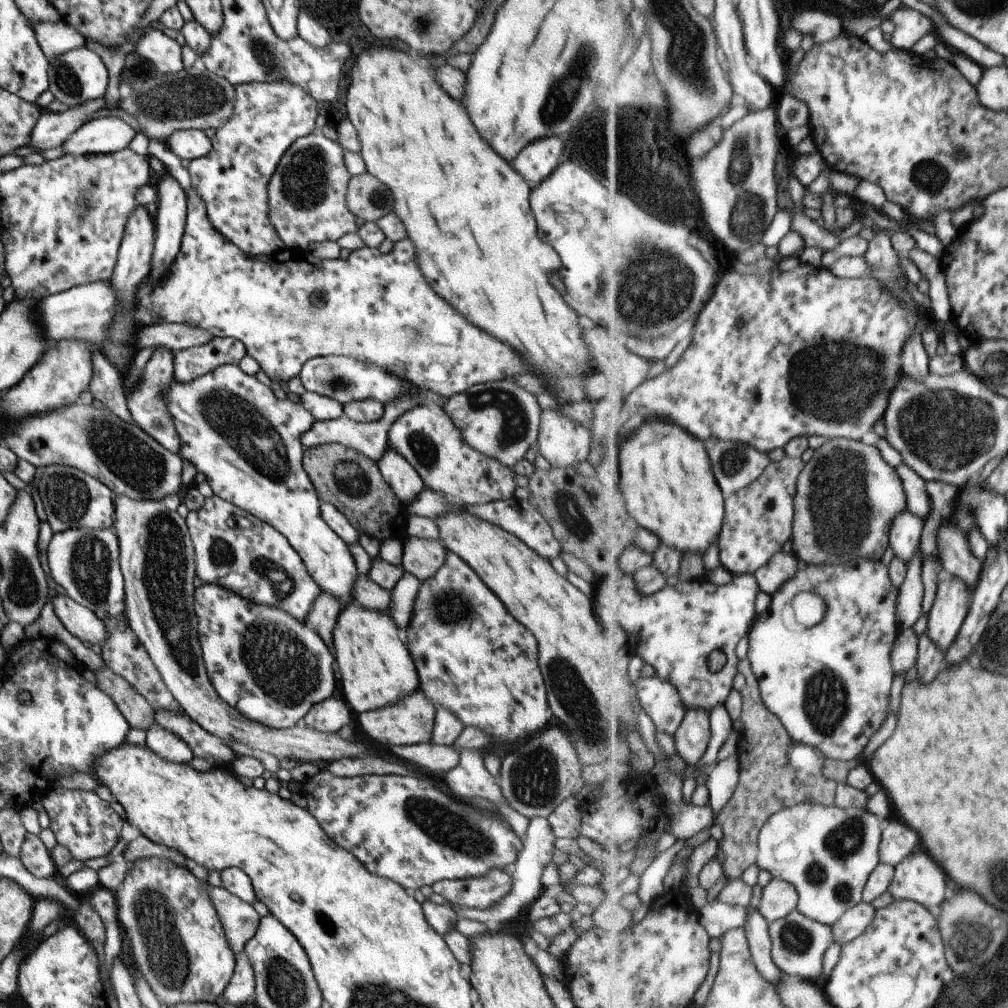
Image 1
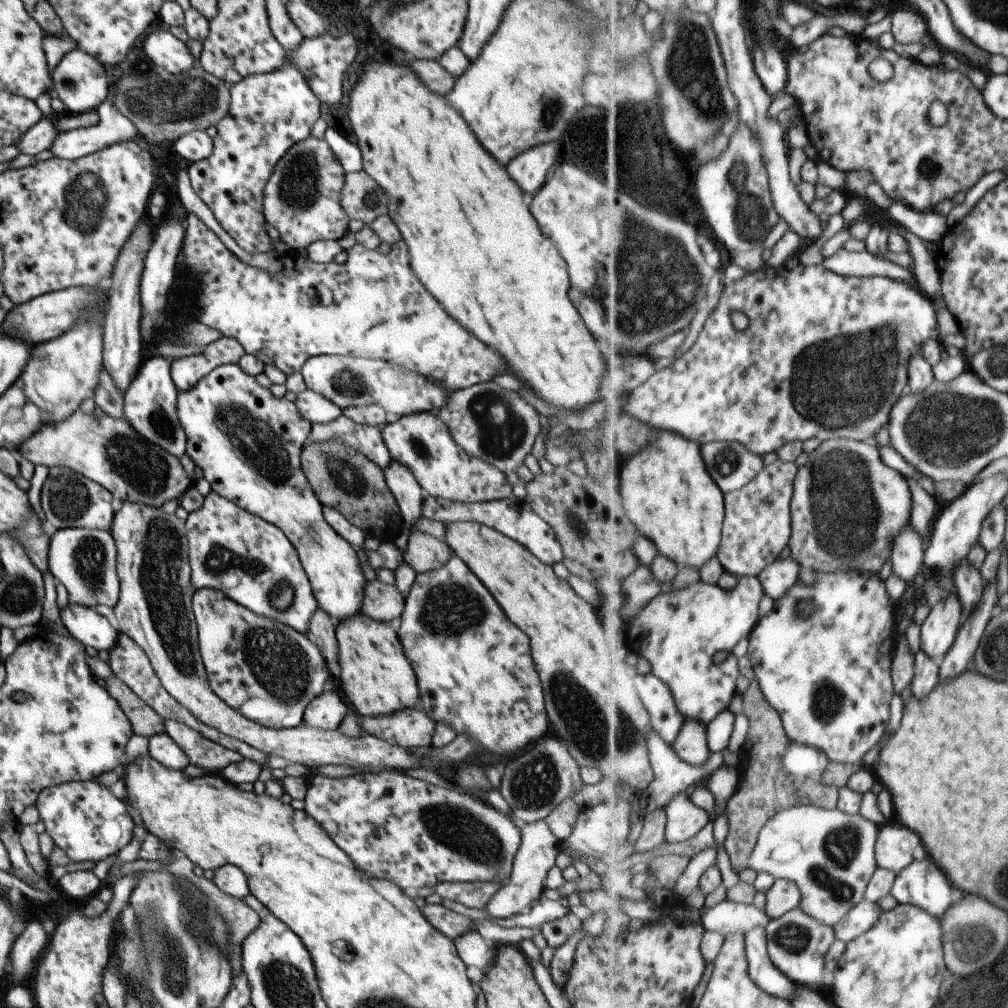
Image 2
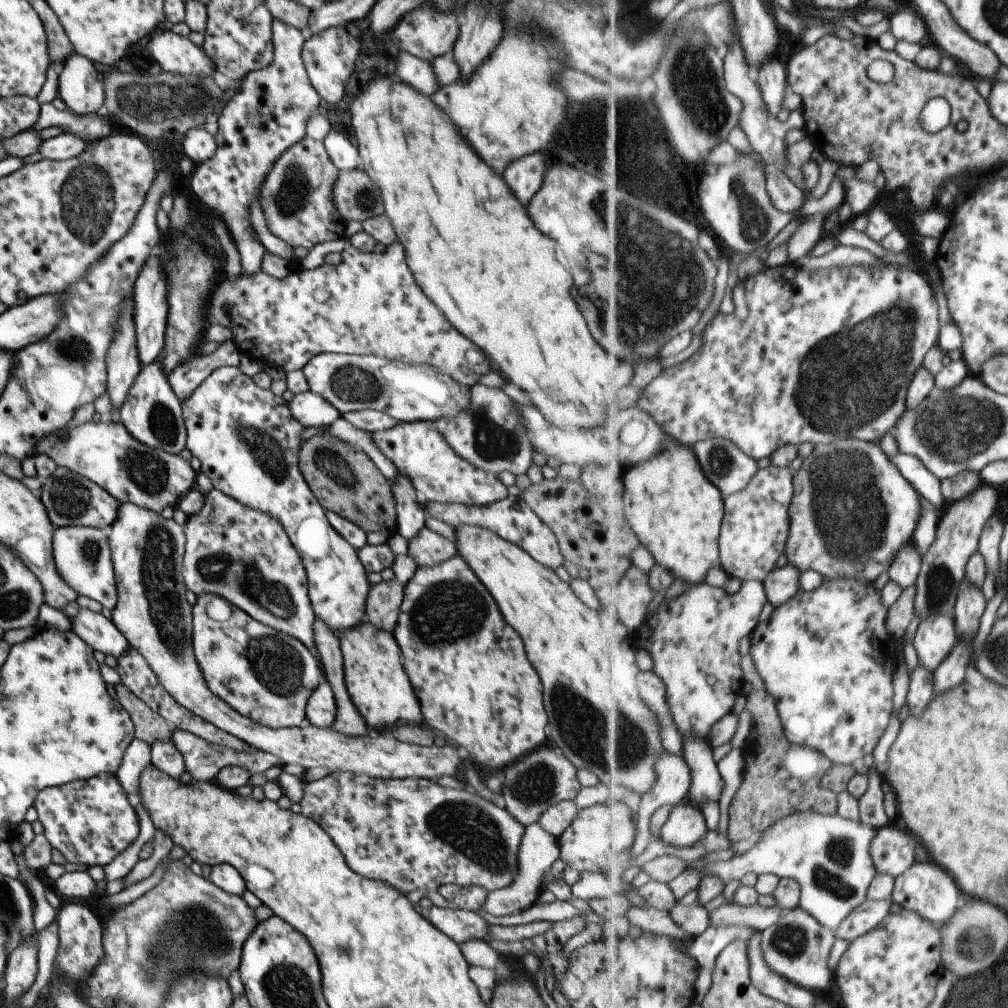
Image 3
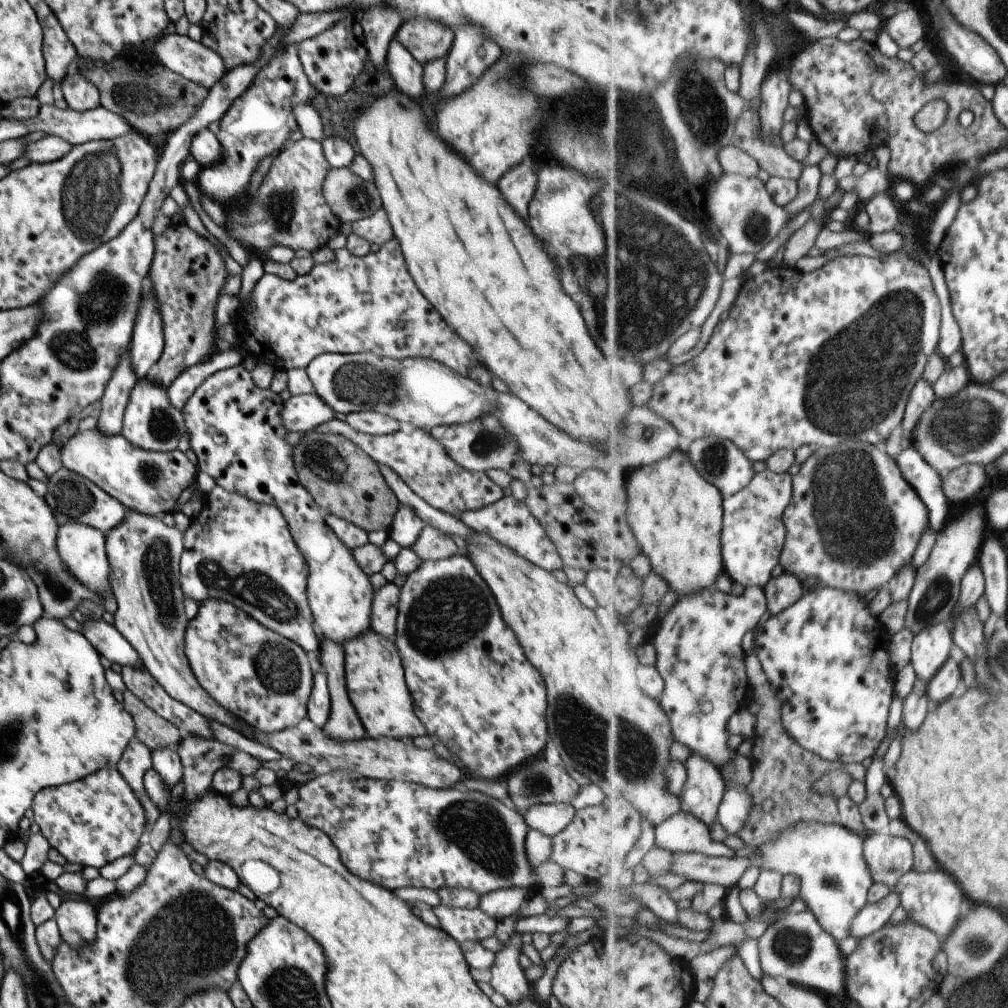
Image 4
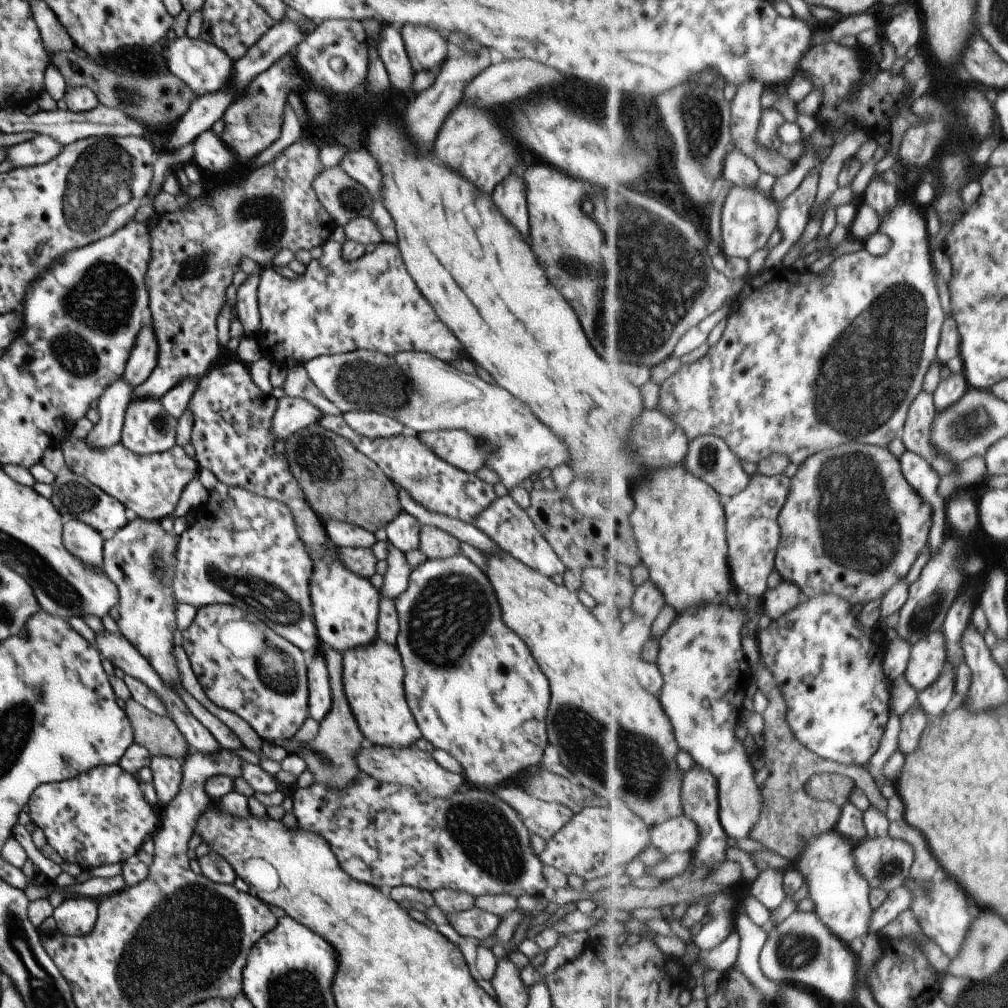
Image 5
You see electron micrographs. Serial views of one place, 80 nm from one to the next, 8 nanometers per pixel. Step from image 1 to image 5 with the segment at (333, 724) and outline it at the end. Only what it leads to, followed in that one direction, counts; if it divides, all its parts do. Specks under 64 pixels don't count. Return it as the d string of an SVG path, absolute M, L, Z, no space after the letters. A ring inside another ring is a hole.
M320 650L306 655L306 679L308 682L308 716L321 722L330 709L331 697L328 672Z

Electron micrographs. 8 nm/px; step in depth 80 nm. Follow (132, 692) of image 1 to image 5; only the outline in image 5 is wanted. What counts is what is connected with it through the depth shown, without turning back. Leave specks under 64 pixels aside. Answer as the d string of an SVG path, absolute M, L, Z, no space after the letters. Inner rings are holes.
M131 697L124 702L123 710L131 723L132 740L144 746L150 755L167 755L168 757L183 761L184 756L189 753L188 744L169 717L152 713L144 706L137 704Z

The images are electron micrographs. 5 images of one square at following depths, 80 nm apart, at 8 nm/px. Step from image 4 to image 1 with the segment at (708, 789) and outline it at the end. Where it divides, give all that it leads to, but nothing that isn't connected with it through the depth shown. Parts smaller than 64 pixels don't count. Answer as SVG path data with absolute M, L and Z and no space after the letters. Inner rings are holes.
M700 708L688 709L675 734L679 754L689 765L701 761L710 745L711 735L710 712Z

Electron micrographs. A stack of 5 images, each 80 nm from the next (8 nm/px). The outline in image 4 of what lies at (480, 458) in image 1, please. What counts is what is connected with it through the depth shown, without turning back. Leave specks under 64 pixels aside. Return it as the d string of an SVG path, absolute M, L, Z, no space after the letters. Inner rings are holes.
M333 417L327 422L305 432L288 432L285 441L295 446L307 433L338 434L353 442L376 463L388 466L407 486L429 506L451 515L462 510L475 510L497 502L503 493L501 487L493 483L485 473L465 470L449 458L446 450L427 430L414 428L409 433L395 431L384 435L368 435L353 430L342 417Z

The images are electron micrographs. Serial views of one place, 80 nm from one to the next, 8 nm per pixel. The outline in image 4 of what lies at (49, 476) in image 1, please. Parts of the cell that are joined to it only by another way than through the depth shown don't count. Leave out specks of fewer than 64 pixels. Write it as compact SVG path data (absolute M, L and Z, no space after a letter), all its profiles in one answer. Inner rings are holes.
M63 466L51 476L46 477L44 483L46 490L42 498L50 508L58 526L73 519L77 523L92 526L99 532L106 534L123 520L126 513L126 509L120 502L105 494L85 477L67 470Z

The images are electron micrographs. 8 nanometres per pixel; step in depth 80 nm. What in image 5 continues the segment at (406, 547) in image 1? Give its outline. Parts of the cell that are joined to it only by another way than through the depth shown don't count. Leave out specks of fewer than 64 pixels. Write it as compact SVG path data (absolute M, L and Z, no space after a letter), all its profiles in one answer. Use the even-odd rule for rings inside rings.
M424 525L419 530L419 548L427 559L444 559L459 553L458 540L435 527Z

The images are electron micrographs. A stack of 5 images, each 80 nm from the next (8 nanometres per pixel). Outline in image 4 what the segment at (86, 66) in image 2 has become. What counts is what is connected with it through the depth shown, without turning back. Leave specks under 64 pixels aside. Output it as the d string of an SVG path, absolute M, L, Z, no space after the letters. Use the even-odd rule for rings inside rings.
M73 73L60 80L62 99L75 112L93 110L100 106L98 90L83 75Z

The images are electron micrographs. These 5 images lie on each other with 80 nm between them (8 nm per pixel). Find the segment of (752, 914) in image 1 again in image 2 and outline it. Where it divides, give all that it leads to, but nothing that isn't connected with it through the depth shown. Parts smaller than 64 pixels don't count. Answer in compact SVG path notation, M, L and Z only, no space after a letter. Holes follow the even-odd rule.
M756 926L746 932L746 953L754 981L769 994L792 1002L796 995L795 983L772 961L768 951L768 934L764 926Z

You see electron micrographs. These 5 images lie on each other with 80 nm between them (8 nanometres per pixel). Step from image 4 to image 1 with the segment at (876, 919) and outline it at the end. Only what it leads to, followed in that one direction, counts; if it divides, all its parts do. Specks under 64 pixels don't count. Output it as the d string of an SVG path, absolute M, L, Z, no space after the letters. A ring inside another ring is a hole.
M861 902L856 907L850 908L832 926L834 942L843 946L862 935L873 922L876 908L871 903Z

